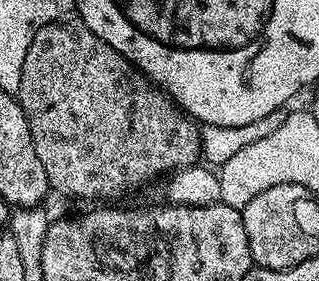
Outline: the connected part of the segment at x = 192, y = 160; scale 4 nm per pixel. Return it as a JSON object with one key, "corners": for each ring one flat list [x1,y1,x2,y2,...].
{"corners":[[72,18,36,31,22,62,18,99,53,193,61,192,76,200,108,202,111,196,132,192,159,176,167,177,182,168,191,168,202,156,201,129,168,93,160,91,139,68,118,54,114,46,102,42,98,34]]}

